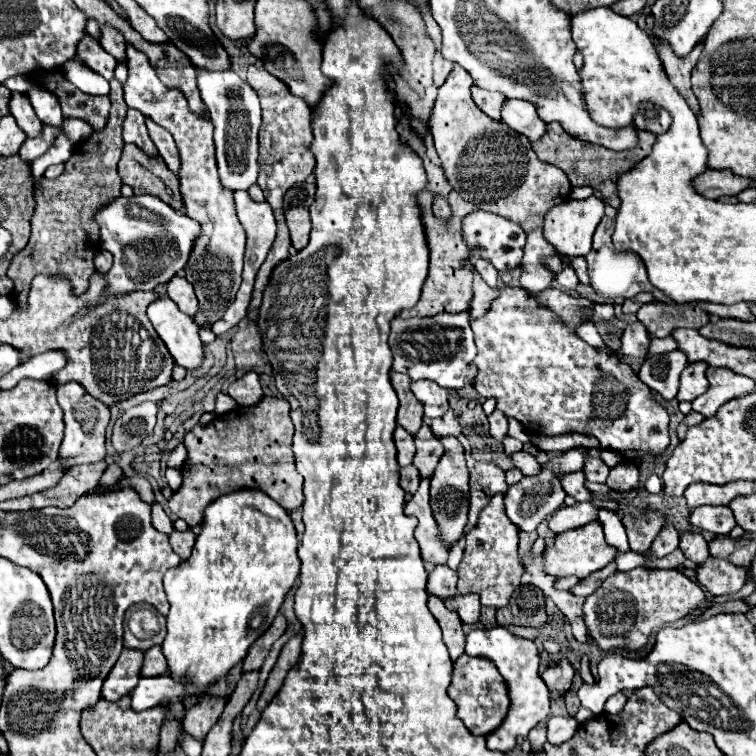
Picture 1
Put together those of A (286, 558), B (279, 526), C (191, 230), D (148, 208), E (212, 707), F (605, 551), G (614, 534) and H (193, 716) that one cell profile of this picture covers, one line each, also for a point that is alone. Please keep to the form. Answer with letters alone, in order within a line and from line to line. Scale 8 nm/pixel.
A B
C D
E H
F
G

